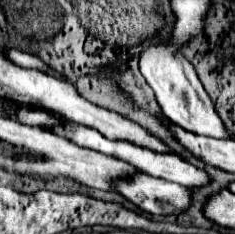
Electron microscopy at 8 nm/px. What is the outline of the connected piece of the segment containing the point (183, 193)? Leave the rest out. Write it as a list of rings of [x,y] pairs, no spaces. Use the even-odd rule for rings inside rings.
[[[137,173],[137,179],[121,179],[121,183],[117,183],[117,193],[153,215],[181,213],[189,205],[187,187],[147,173]]]

